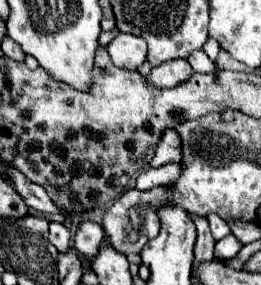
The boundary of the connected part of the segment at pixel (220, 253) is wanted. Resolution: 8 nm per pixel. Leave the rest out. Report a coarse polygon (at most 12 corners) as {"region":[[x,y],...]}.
{"region":[[233,233],[215,243],[215,257],[233,259],[243,243]]}

